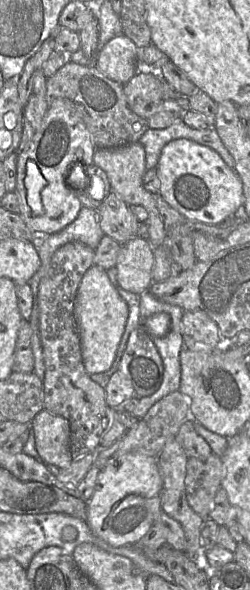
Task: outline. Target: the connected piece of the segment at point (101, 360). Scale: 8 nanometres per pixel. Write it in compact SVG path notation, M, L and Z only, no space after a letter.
M97 265L91 266L81 280L74 307L83 364L89 375L105 373L111 368L125 330L128 315L128 305L112 285L106 270Z

